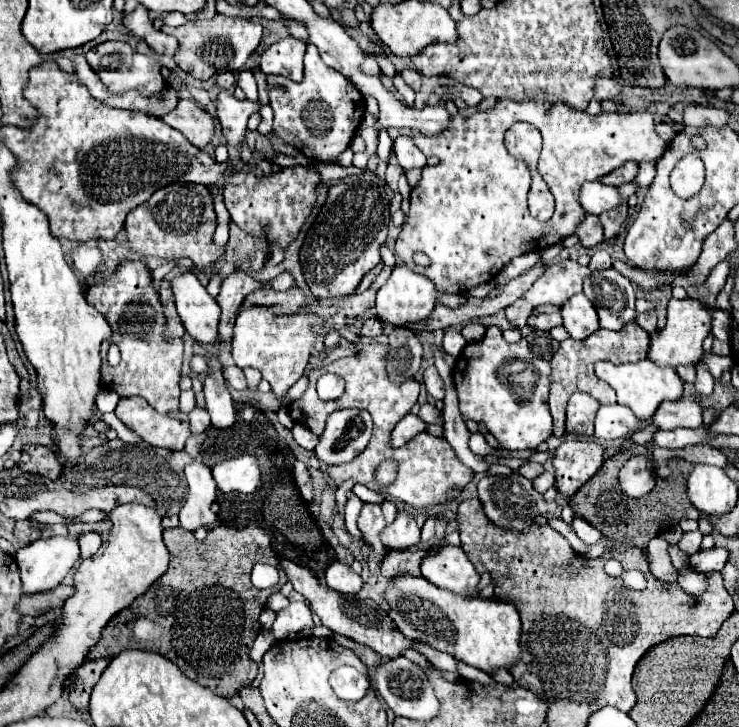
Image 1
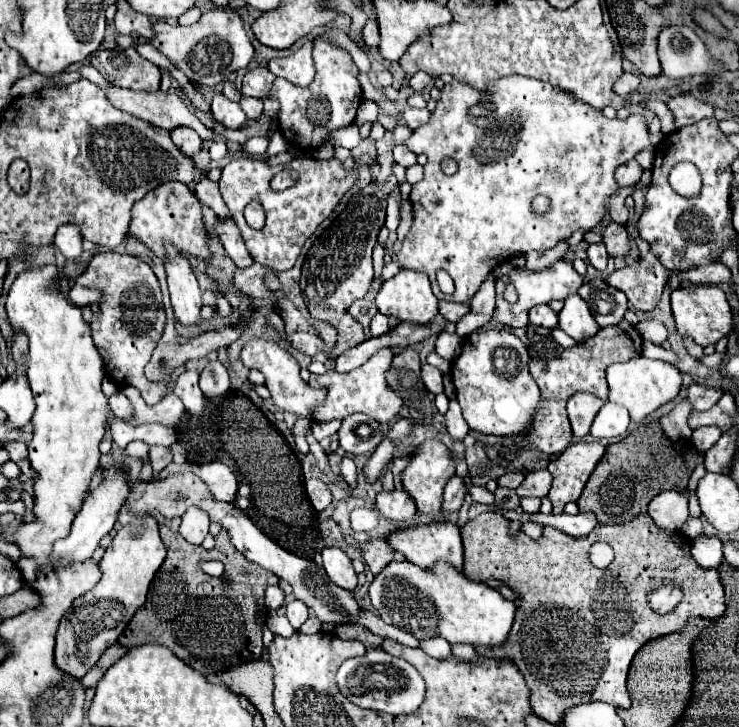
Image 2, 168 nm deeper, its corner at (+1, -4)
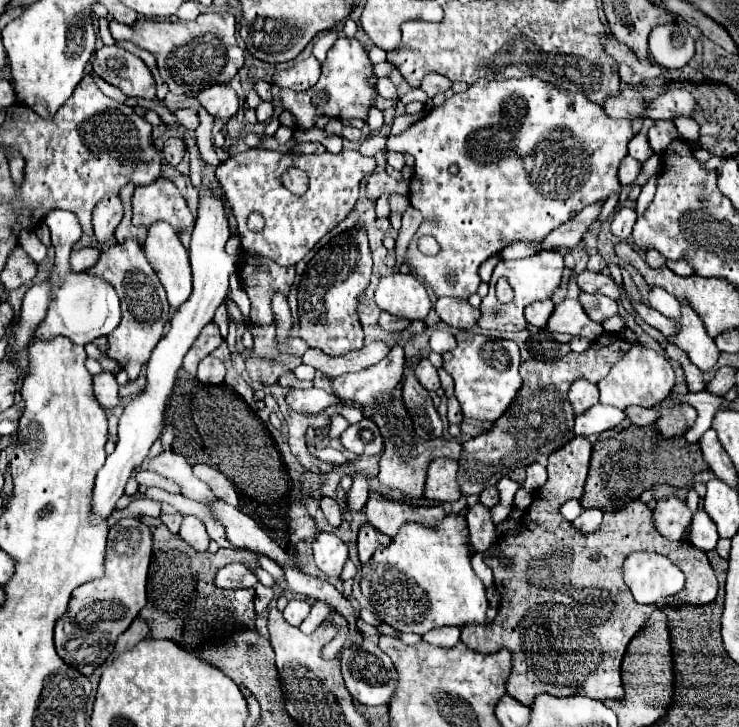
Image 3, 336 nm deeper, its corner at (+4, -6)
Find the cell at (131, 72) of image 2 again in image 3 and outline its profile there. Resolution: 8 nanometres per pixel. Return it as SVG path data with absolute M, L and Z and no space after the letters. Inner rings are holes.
M112 45L96 51L92 61L94 73L106 83L118 87L128 97L156 99L156 83L144 61L130 51Z

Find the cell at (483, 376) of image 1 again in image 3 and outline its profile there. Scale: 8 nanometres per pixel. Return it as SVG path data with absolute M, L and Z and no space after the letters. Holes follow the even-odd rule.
M470 331L456 333L458 347L450 353L444 353L444 369L452 375L456 385L456 399L462 407L464 417L476 421L494 423L504 415L506 407L514 401L514 395L522 387L522 377L518 373L520 353L514 341L506 339L490 339L484 335L476 335Z

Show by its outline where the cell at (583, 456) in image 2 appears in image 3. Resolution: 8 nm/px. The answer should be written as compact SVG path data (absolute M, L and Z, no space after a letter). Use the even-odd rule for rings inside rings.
M574 437L564 447L548 455L548 479L546 483L532 493L534 501L524 511L526 525L520 523L518 535L504 535L498 537L494 543L494 555L484 555L484 563L494 573L494 585L500 595L500 607L498 617L488 625L466 625L462 627L462 641L480 651L480 653L496 653L498 649L508 649L512 655L512 671L506 681L506 691L522 705L530 705L534 701L534 695L548 693L548 695L586 695L592 699L622 699L622 681L620 681L620 663L624 657L624 651L630 643L630 639L638 633L642 623L646 621L646 615L654 611L656 607L674 605L676 599L690 603L690 605L706 605L714 601L718 593L718 581L714 575L714 569L708 563L708 557L704 551L694 547L690 541L668 541L654 531L650 509L642 501L630 501L618 511L604 513L602 527L596 533L584 535L570 521L566 521L560 515L560 505L570 499L581 499L584 493L586 475L588 475L588 463L590 463L592 445L586 437ZM630 551L654 551L660 555L666 555L674 565L678 565L686 575L686 585L682 591L664 601L658 601L654 605L640 605L630 595L630 589L626 587L622 579L622 559ZM598 553L600 557L594 561L592 555ZM510 557L514 561L512 567L504 565L504 559ZM528 579L570 579L566 587L554 589L552 585L540 587L532 585Z

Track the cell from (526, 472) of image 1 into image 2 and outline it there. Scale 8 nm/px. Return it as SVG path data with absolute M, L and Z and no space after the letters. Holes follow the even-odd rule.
M513 471L513 473L505 473L499 477L499 485L501 487L519 487L525 479L525 473L521 471Z

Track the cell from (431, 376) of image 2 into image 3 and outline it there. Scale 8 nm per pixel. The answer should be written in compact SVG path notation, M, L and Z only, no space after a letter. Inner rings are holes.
M422 359L422 361L414 367L414 375L416 375L416 379L422 383L422 387L428 389L428 391L436 391L436 389L440 387L438 371L436 371L436 367L434 367L428 359Z

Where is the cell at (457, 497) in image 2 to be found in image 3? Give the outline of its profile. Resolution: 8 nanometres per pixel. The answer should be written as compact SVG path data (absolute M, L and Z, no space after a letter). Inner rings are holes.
M604 333L584 353L570 351L566 357L555 361L534 358L524 361L520 365L520 375L524 383L514 403L508 407L510 415L504 413L488 431L468 439L462 445L462 455L458 459L458 483L462 493L480 495L486 487L496 485L496 481L508 475L512 469L526 467L534 463L540 455L550 455L552 451L568 443L574 437L574 411L568 401L568 389L572 381L582 377L598 383L628 349L630 343L624 341L620 333Z

